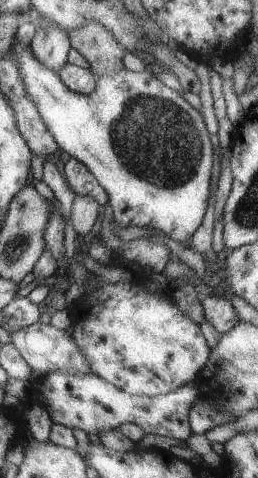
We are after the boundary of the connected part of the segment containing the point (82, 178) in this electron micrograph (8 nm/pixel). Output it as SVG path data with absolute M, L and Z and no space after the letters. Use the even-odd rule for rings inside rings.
M69 157L64 164L64 177L70 189L79 196L90 196L99 206L108 203L107 193L95 177L78 160Z

